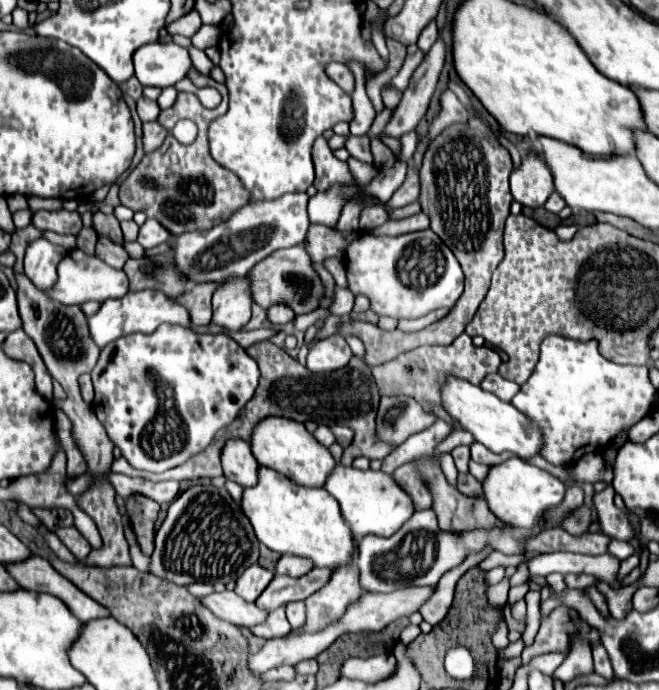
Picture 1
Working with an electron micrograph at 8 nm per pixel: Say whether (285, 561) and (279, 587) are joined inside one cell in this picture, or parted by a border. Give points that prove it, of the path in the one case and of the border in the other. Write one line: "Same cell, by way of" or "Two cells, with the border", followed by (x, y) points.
Two cells, with the border (275, 575), (286, 575), (291, 576), (292, 578), (301, 578), (302, 576), (305, 576), (310, 570), (313, 570), (315, 567)

